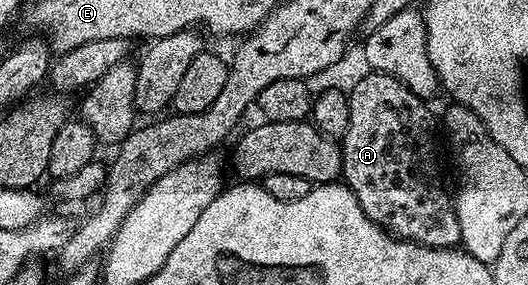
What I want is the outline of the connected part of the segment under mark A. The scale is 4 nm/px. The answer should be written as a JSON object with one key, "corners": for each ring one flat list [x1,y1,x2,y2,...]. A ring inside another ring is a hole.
{"corners":[[374,70,352,87,347,100,349,129,341,140,341,179,347,184,353,197,357,197,365,217,369,217,384,231,391,232,396,239,407,239,426,247,458,248,462,237,461,227,458,225,452,192,447,192,447,183,443,180,443,163,439,160,441,135,439,131,439,135,435,132,435,119,427,108,428,104,401,81]]}

